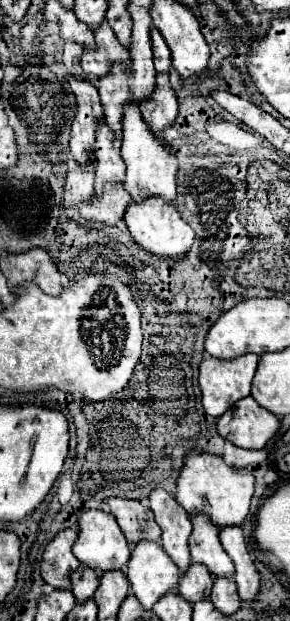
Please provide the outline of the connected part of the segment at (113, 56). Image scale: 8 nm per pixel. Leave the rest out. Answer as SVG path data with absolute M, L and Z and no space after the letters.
M107 21L95 31L97 51L83 51L83 71L89 75L95 75L97 79L111 69L111 65L123 65L127 69L127 49L117 41L113 29L107 25Z

